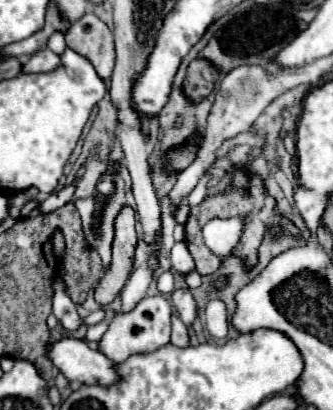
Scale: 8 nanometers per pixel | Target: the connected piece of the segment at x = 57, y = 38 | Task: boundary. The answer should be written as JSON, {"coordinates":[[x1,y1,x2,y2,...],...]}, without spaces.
{"coordinates":[[55,31,51,37,49,37,49,41,47,41,47,47,53,51,53,53,57,53,57,55,61,55,65,49,67,49,67,45,65,45,65,35,63,35,63,31]]}

